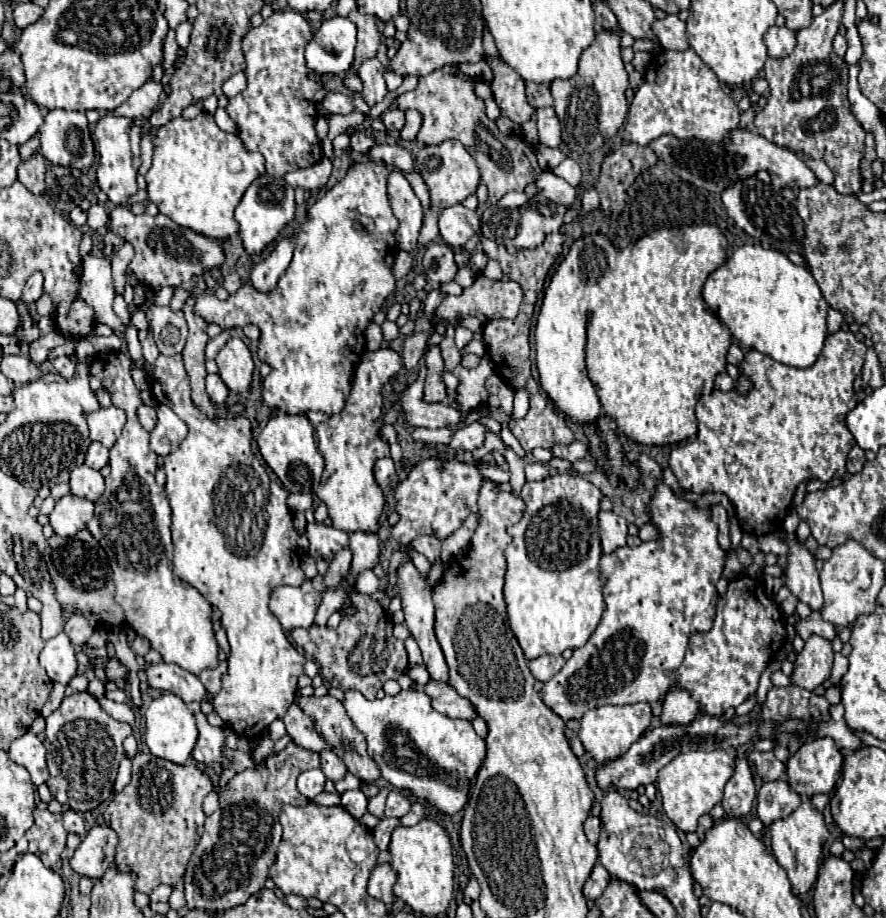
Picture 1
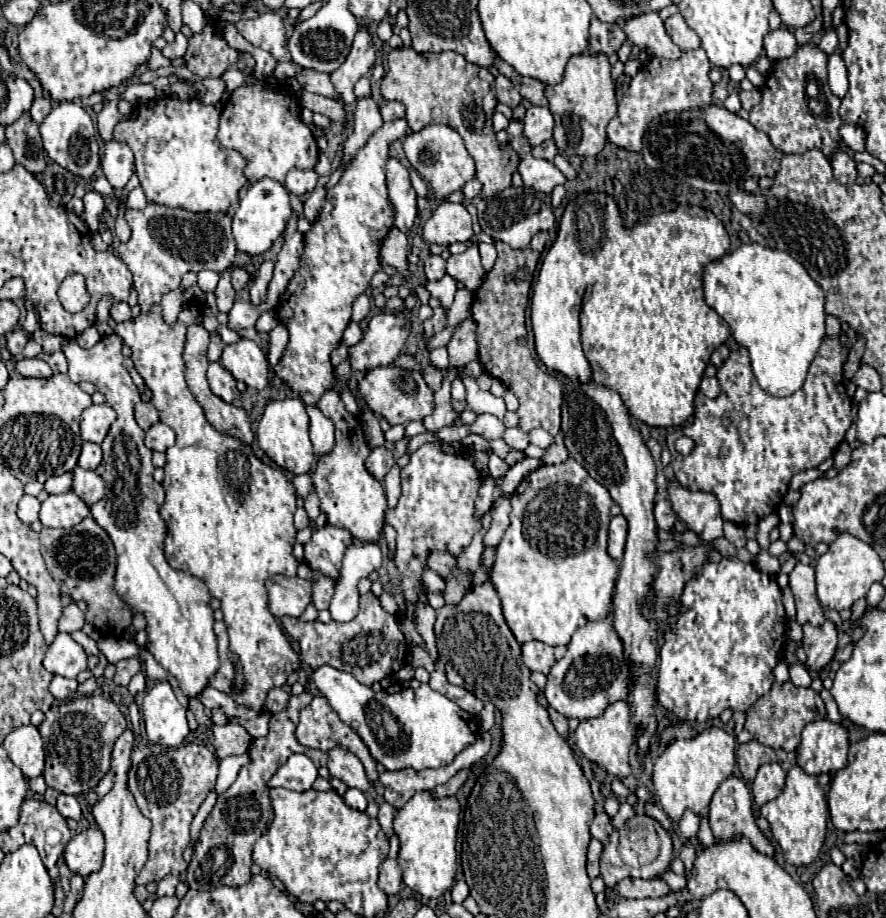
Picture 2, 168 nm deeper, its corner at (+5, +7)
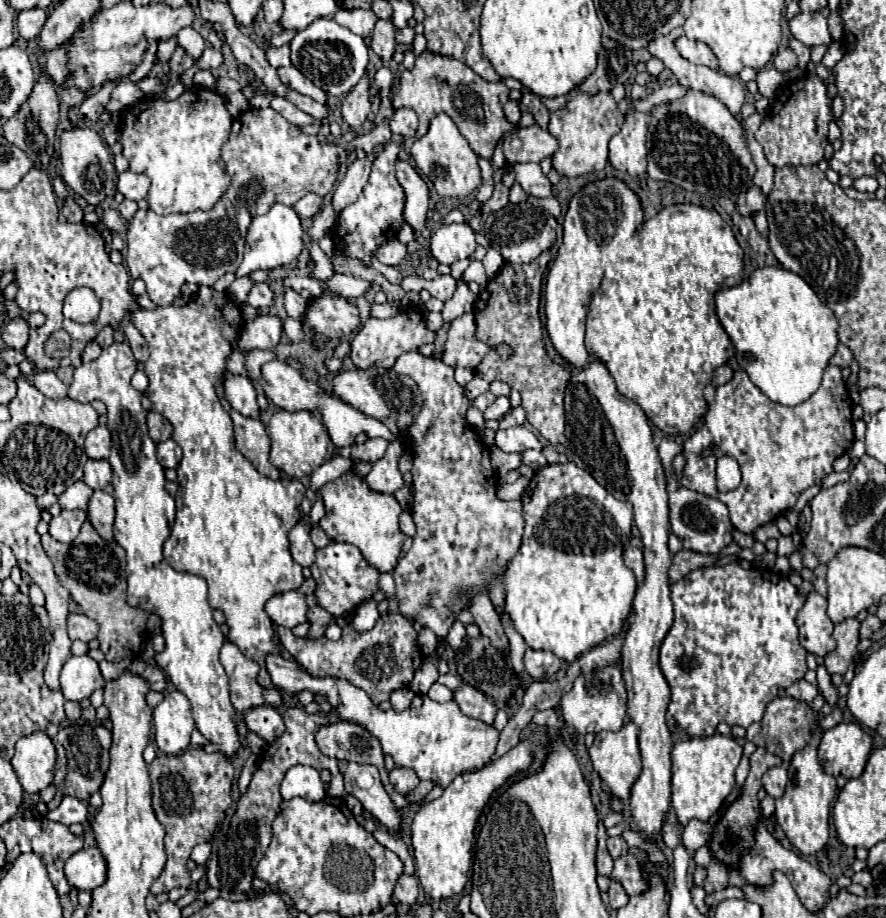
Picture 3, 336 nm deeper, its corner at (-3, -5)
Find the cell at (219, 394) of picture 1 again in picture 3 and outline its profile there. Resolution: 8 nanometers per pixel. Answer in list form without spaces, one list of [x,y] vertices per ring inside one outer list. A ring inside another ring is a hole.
[[[228,374],[224,378],[224,396],[230,406],[248,418],[258,418],[260,408],[256,404],[256,390],[254,384],[246,376]]]

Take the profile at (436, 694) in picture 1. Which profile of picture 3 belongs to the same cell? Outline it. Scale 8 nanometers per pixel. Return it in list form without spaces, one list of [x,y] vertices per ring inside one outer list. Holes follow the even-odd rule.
[[[462,684],[456,692],[454,692],[454,702],[460,706],[460,710],[466,716],[472,716],[476,720],[482,720],[486,724],[494,722],[496,716],[496,706],[492,704],[492,700],[488,700],[482,692],[476,692],[476,688]]]

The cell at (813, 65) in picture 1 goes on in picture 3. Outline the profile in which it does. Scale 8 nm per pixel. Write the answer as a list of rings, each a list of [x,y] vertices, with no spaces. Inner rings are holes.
[[[808,74],[806,80],[796,80],[790,82],[782,94],[780,94],[780,108],[770,110],[770,114],[766,116],[766,120],[760,124],[758,132],[756,132],[756,140],[760,142],[760,146],[764,148],[764,154],[768,158],[768,162],[774,168],[782,168],[782,166],[810,166],[810,164],[818,164],[824,158],[824,148],[828,144],[828,124],[834,120],[832,114],[832,98],[828,96],[828,88],[824,84],[824,80],[818,74]]]

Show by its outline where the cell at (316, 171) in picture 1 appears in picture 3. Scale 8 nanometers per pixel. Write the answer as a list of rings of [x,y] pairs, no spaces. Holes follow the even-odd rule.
[[[306,194],[302,196],[296,204],[294,204],[294,210],[298,212],[300,218],[312,218],[314,214],[318,214],[322,208],[322,198],[318,194]]]

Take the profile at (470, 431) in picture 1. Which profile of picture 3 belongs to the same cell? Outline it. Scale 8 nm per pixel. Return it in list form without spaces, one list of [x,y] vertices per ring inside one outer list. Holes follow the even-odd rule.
[[[524,426],[498,430],[496,432],[496,446],[504,452],[524,452],[528,448],[536,448],[536,450],[542,448],[538,438],[530,430],[526,430]]]

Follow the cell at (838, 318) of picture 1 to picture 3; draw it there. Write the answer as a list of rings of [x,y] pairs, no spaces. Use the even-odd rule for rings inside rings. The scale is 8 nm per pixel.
[[[838,344],[838,348],[836,348],[836,354],[832,356],[832,364],[836,364],[836,366],[840,366],[840,368],[844,368],[844,366],[848,366],[850,362],[852,362],[852,350],[848,348],[848,346],[844,346],[844,344]]]

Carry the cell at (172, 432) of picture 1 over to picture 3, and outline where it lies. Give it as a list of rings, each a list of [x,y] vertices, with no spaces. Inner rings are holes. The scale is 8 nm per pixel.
[[[166,440],[156,446],[156,456],[164,468],[176,468],[182,458],[182,448],[174,440]]]

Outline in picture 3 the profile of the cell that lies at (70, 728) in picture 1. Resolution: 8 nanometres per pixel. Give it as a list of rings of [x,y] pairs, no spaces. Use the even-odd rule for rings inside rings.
[[[76,724],[62,728],[52,738],[58,754],[56,772],[54,772],[54,786],[62,796],[74,796],[78,800],[88,800],[94,792],[100,790],[104,776],[110,766],[110,746],[112,746],[112,732],[104,724]]]

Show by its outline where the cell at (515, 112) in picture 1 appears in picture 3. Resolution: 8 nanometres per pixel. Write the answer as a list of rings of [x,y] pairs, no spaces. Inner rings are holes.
[[[508,100],[504,104],[504,114],[506,114],[508,122],[518,124],[518,120],[520,120],[520,102],[518,100]]]

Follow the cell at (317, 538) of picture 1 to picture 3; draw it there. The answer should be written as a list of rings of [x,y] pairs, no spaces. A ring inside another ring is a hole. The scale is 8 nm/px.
[[[330,542],[326,548],[316,550],[316,560],[310,566],[312,576],[316,580],[316,598],[318,604],[324,606],[334,616],[346,616],[350,610],[354,610],[360,602],[370,598],[378,590],[376,576],[380,574],[376,568],[372,568],[362,552],[352,544],[342,542]]]

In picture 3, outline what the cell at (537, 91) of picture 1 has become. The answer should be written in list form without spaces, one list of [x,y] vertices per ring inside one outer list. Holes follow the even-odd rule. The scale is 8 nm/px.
[[[524,92],[524,94],[522,94],[522,104],[524,104],[524,106],[528,108],[528,112],[534,116],[534,120],[536,120],[538,126],[542,126],[542,128],[548,126],[550,112],[548,112],[548,108],[542,104],[542,100],[540,100],[536,94]]]

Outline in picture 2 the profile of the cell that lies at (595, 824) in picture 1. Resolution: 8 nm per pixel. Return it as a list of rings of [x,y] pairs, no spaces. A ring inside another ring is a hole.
[[[600,812],[600,814],[594,816],[592,826],[590,826],[590,834],[592,834],[596,840],[600,840],[600,842],[608,840],[608,836],[612,834],[612,822],[610,822],[610,818],[608,818],[606,812]]]

